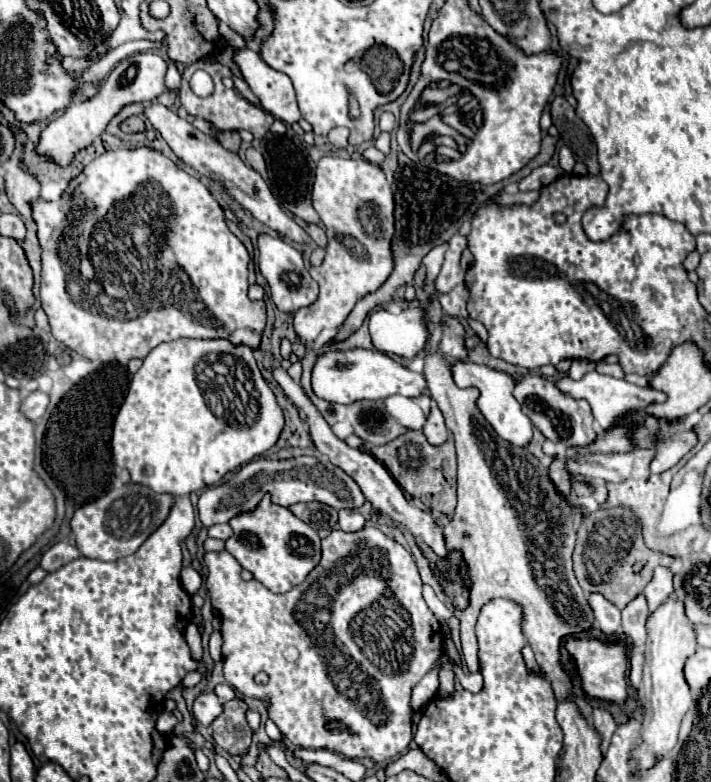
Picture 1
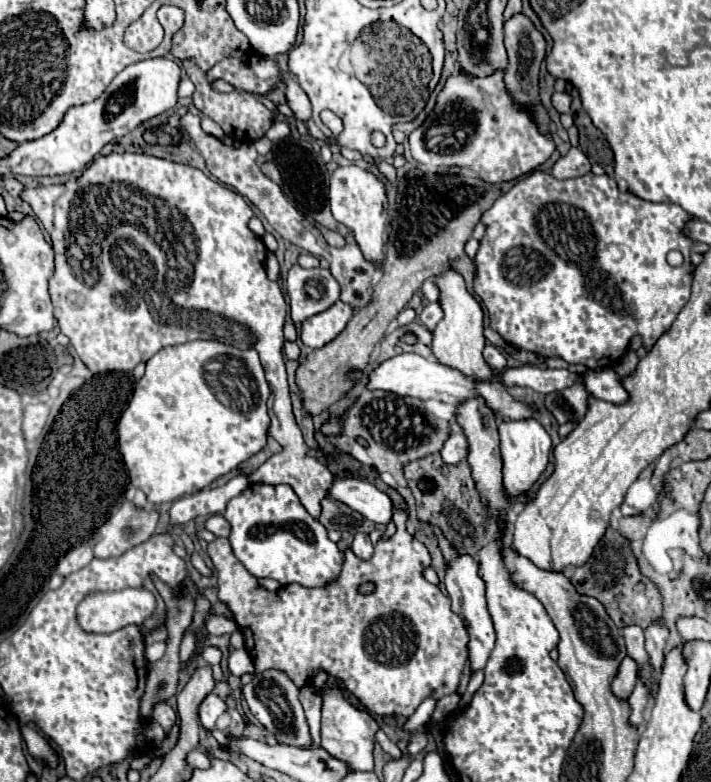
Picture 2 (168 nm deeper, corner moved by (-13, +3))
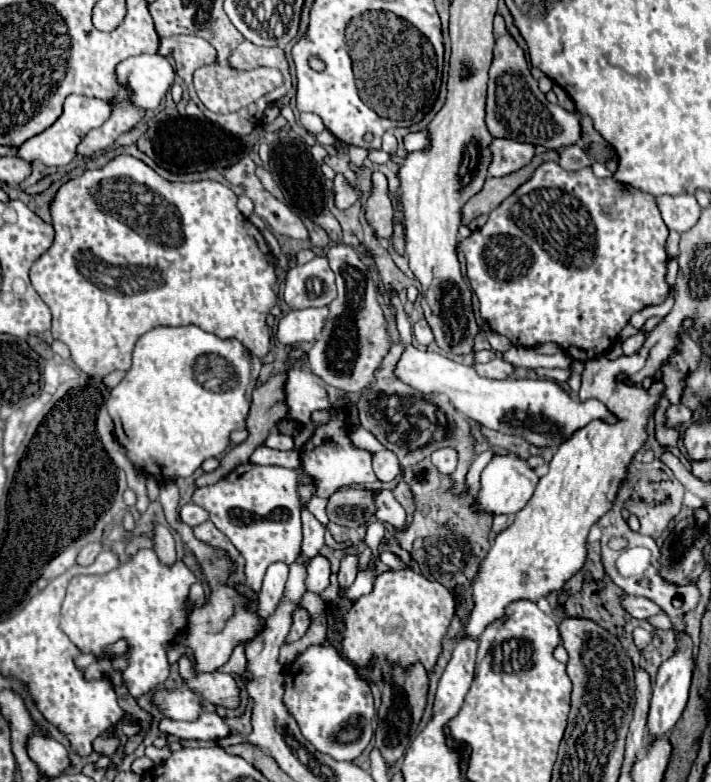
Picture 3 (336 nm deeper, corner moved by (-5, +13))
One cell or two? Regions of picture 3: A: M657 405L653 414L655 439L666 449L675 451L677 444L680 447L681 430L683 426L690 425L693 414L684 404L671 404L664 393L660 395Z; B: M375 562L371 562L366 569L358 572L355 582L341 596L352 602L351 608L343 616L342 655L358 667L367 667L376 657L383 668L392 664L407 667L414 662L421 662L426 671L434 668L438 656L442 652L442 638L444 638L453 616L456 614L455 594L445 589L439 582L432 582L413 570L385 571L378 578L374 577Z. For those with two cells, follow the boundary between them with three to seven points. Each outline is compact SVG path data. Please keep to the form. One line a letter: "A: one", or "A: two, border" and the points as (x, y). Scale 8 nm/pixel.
A: two, border (671, 404), (664, 412), (665, 422), (670, 427), (677, 425), (682, 427)
B: two, border (375, 578), (370, 591), (352, 602)

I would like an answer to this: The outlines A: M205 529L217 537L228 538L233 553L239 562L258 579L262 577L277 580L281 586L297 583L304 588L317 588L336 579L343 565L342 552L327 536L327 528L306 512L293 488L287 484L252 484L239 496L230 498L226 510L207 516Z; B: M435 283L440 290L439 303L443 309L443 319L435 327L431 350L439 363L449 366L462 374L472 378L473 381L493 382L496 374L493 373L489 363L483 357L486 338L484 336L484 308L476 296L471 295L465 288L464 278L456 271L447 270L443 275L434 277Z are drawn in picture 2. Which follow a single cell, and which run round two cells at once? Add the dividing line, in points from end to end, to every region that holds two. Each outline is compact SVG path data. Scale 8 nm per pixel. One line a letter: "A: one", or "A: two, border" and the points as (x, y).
A: two, border (222, 512), (221, 514), (230, 523), (230, 534), (228, 537)
B: one

